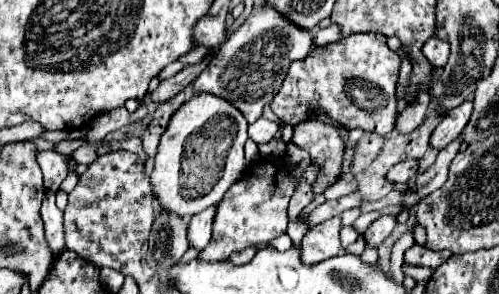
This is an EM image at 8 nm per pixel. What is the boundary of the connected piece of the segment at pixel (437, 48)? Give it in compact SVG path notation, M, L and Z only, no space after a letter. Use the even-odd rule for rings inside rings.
M436 35L432 39L426 41L426 45L422 47L422 53L428 57L428 61L434 65L434 67L444 67L444 63L448 61L448 55L450 55L450 47L448 47L448 41L444 39L438 39Z

